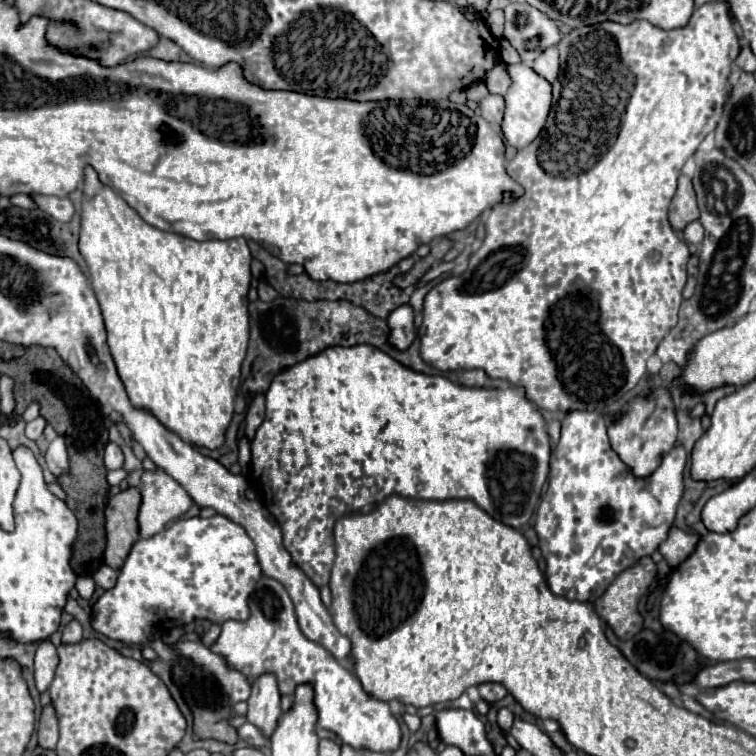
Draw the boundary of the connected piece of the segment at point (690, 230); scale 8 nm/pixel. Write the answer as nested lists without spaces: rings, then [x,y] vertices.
[[[699,221],[689,223],[689,225],[685,227],[685,231],[683,231],[683,237],[685,237],[687,243],[699,245],[699,243],[703,241],[703,227],[701,227],[701,223],[699,223]]]

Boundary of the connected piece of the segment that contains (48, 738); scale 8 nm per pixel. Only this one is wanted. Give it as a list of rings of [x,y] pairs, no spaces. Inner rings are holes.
[[[53,703],[43,707],[41,719],[39,719],[39,745],[47,749],[55,749],[59,737],[59,723],[57,723],[57,713]]]

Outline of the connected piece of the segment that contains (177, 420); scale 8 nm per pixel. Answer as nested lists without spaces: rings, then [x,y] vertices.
[[[93,167],[85,169],[85,185],[83,185],[83,209],[81,209],[81,237],[79,237],[79,251],[89,267],[89,279],[93,285],[93,291],[97,295],[97,301],[101,305],[101,313],[105,319],[107,329],[107,345],[113,355],[117,373],[125,385],[127,397],[133,407],[151,411],[169,431],[185,439],[187,443],[195,447],[205,449],[219,449],[225,443],[225,431],[233,417],[233,403],[239,389],[239,377],[241,377],[241,363],[245,359],[247,343],[249,343],[249,313],[247,313],[247,291],[251,281],[251,253],[247,247],[247,241],[243,237],[229,239],[229,241],[193,241],[187,237],[181,237],[177,233],[165,233],[151,225],[147,225],[135,209],[131,209],[111,187],[103,185],[97,179],[97,173]]]

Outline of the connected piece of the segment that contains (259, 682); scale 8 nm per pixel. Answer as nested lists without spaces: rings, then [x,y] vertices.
[[[263,673],[251,683],[251,697],[249,697],[249,711],[247,711],[247,721],[257,725],[267,737],[275,731],[277,719],[281,715],[281,705],[279,705],[279,685],[275,681],[273,673]]]

